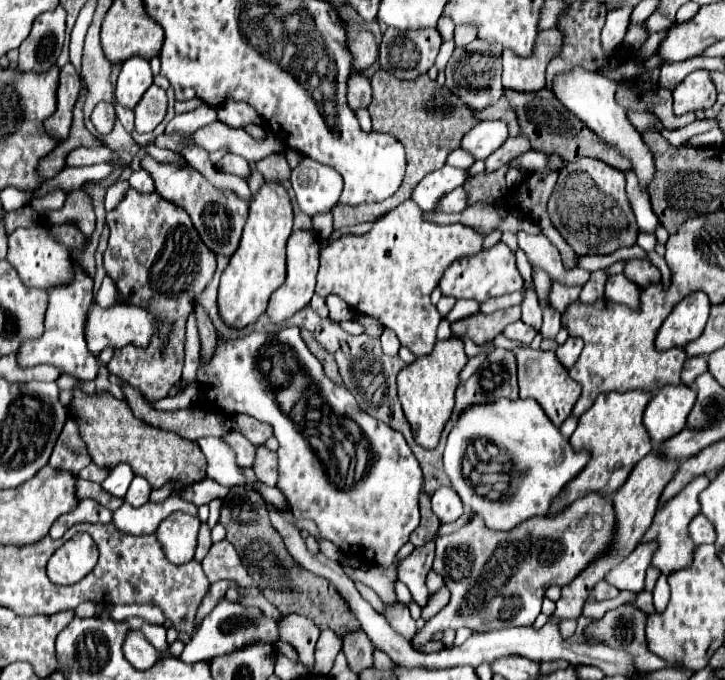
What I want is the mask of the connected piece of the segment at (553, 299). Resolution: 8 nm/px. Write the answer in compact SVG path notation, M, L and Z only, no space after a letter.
M552 281L552 289L548 293L548 301L550 301L550 305L554 309L564 313L566 307L578 299L578 295L580 295L580 287L568 287L568 285L562 285L558 281Z

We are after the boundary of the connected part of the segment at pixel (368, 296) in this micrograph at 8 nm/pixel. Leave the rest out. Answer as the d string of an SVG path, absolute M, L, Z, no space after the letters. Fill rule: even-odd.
M404 201L384 217L380 217L372 229L360 237L346 235L336 241L330 241L320 253L320 269L316 275L316 295L328 297L330 293L342 297L356 313L376 317L386 329L392 329L400 343L408 347L416 357L428 355L436 343L436 327L442 321L442 315L430 303L430 293L438 285L442 273L458 259L470 257L482 249L482 235L472 227L454 223L438 225L422 217L422 209L412 201ZM382 231L398 231L398 237L382 237Z

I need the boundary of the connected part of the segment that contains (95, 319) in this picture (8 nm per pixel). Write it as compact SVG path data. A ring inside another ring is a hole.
M92 305L90 313L86 315L86 343L90 347L90 353L98 357L106 347L110 349L122 349L126 345L134 345L140 349L146 349L150 345L152 337L160 333L160 321L146 309L134 307L134 305L114 305L108 309L102 309L100 305Z

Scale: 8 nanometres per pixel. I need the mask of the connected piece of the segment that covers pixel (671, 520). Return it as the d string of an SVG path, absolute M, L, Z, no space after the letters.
M700 475L696 477L692 483L688 483L678 495L674 495L672 499L668 499L666 503L662 503L656 511L656 517L652 521L652 525L648 527L648 533L644 533L644 537L640 539L640 543L656 543L656 551L652 555L652 563L650 567L658 569L662 575L670 575L678 569L686 569L686 565L690 565L690 557L694 555L694 541L688 535L688 525L692 521L694 515L700 513L700 503L698 503L698 495L708 487L708 477Z

